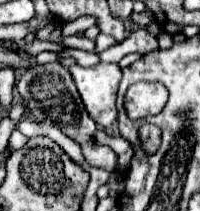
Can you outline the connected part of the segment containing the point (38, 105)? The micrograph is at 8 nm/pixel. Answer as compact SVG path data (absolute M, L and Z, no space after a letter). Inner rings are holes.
M46 63L46 65L30 65L20 81L16 83L20 97L28 103L28 111L30 115L42 123L42 125L56 125L66 137L70 137L72 141L76 141L82 147L82 155L84 159L92 165L92 167L100 167L106 171L116 171L116 153L110 147L102 147L94 141L94 133L96 133L96 123L90 119L90 115L86 113L86 107L76 91L76 85L68 73L68 69L60 63Z

